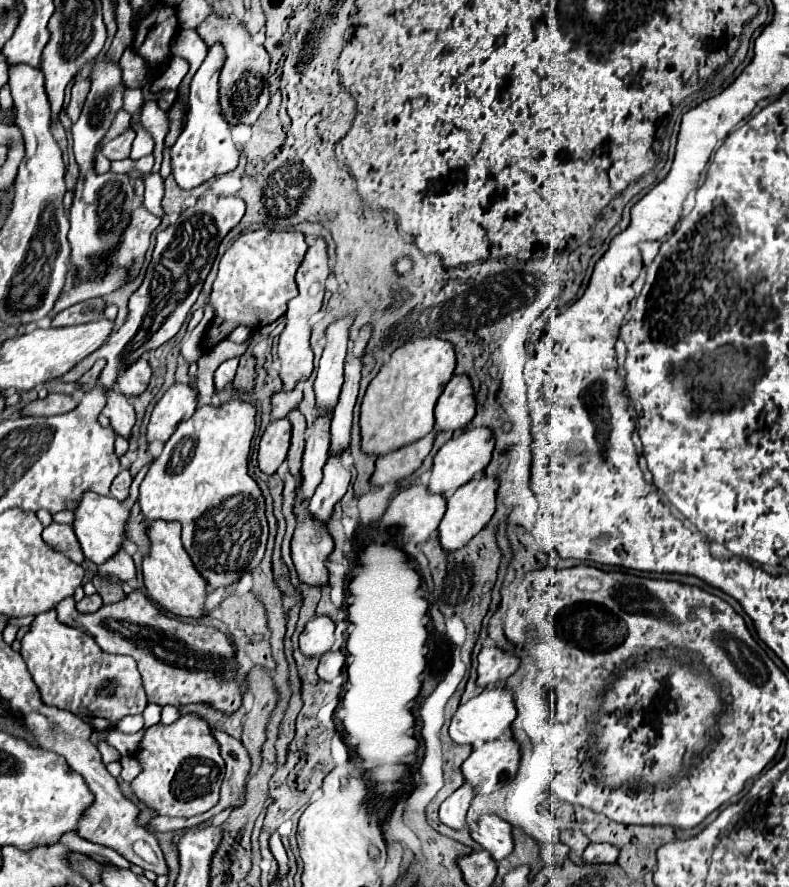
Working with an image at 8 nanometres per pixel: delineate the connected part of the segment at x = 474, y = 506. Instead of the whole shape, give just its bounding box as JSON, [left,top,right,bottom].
[439,476,499,550]

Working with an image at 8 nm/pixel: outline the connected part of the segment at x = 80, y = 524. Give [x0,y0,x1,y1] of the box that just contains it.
[73,463,151,564]

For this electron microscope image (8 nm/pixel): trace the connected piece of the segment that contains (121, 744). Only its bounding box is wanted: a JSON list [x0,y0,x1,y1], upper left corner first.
[107,728,147,756]

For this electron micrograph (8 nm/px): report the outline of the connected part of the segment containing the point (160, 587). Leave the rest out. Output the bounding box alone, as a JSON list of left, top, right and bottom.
[143,522,207,618]

